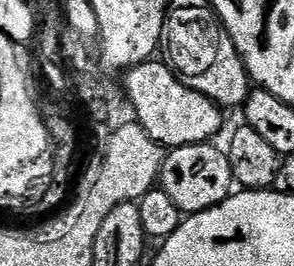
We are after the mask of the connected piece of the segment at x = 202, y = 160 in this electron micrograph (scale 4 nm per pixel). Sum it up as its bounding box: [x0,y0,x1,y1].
[160,142,235,216]

